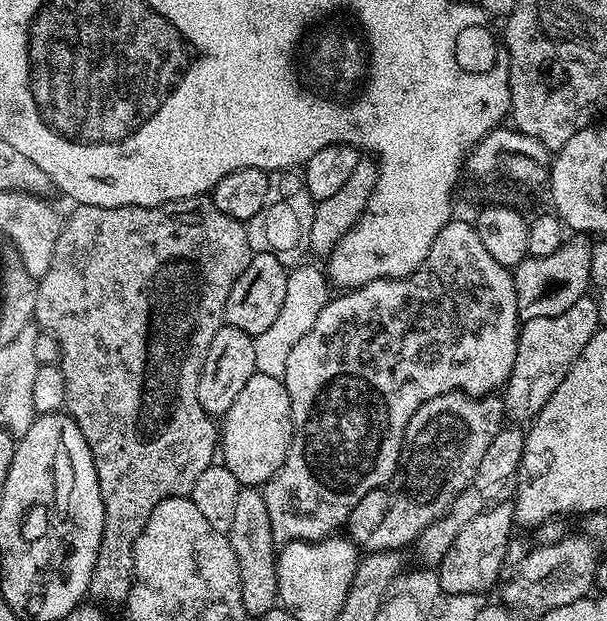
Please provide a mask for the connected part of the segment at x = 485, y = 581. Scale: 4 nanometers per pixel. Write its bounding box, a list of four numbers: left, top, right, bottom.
[436,501,515,595]

